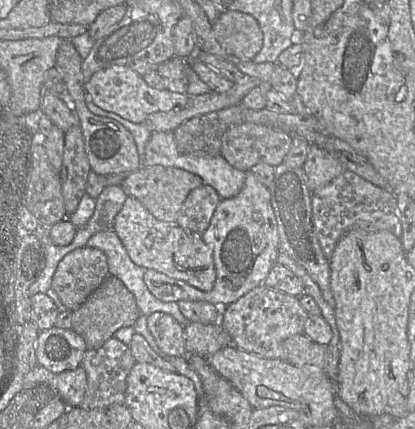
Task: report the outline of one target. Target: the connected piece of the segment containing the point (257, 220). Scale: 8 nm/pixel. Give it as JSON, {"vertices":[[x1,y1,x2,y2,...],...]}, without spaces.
{"vertices":[[246,172,242,190,233,198,221,200,208,229,201,237,213,252,216,269,213,289,204,292,163,273,145,269,143,279,154,297,163,302,203,301,226,307,263,285,270,270,277,263,279,253,279,234,269,188,251,172]]}

